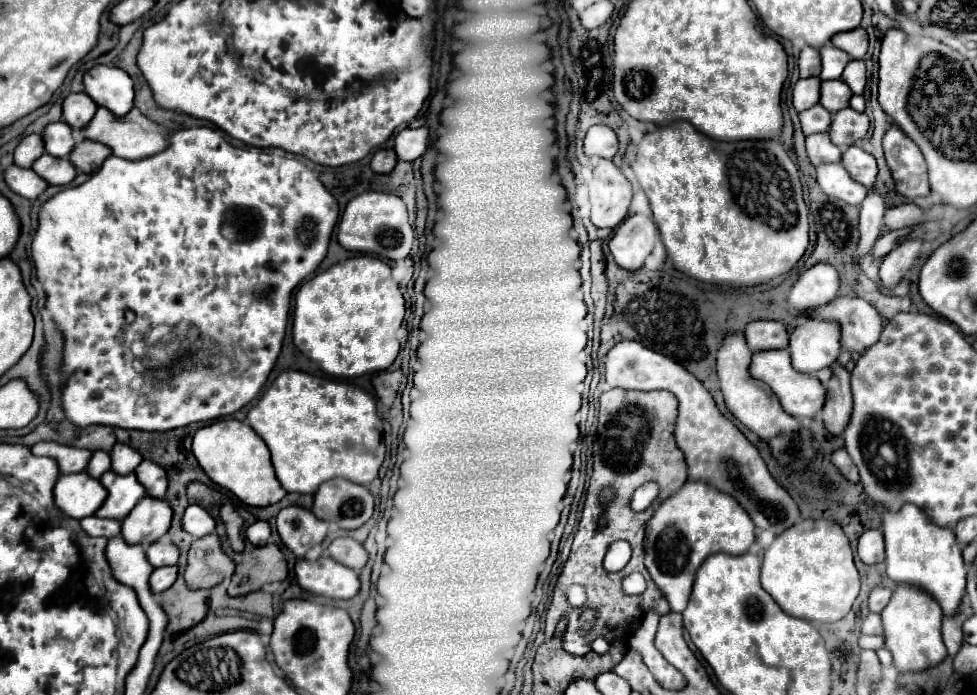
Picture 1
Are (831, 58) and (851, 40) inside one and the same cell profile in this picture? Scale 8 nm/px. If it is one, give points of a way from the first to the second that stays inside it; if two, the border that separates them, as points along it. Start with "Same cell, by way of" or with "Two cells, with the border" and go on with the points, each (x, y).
Two cells, with the border (830, 43), (834, 47), (838, 47), (838, 49), (841, 49), (842, 51), (848, 53), (848, 55), (850, 55), (851, 57), (851, 60)

